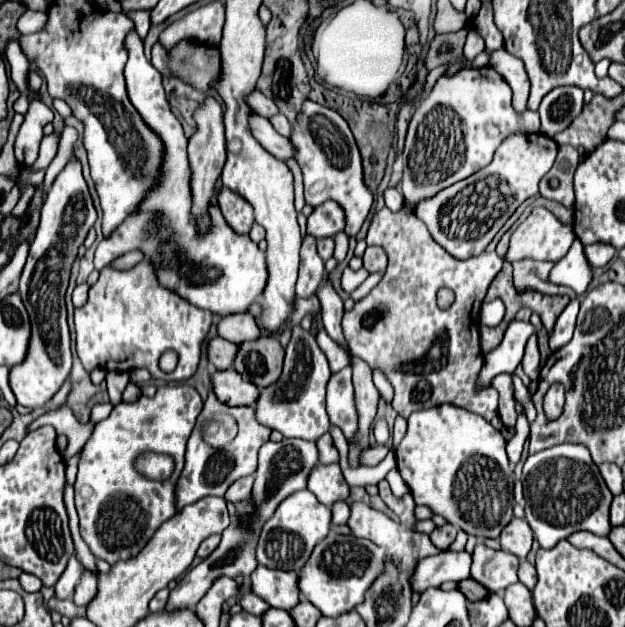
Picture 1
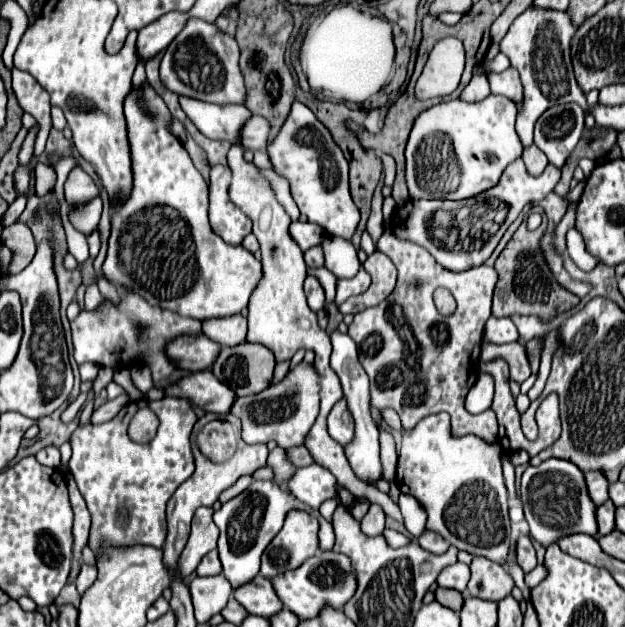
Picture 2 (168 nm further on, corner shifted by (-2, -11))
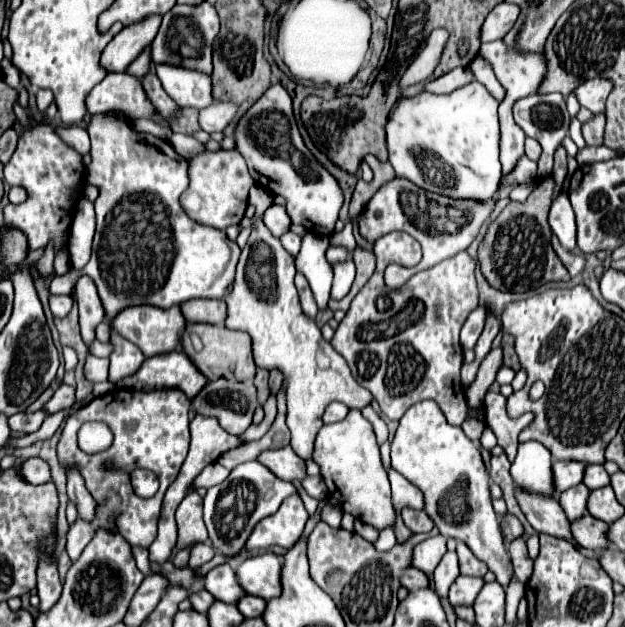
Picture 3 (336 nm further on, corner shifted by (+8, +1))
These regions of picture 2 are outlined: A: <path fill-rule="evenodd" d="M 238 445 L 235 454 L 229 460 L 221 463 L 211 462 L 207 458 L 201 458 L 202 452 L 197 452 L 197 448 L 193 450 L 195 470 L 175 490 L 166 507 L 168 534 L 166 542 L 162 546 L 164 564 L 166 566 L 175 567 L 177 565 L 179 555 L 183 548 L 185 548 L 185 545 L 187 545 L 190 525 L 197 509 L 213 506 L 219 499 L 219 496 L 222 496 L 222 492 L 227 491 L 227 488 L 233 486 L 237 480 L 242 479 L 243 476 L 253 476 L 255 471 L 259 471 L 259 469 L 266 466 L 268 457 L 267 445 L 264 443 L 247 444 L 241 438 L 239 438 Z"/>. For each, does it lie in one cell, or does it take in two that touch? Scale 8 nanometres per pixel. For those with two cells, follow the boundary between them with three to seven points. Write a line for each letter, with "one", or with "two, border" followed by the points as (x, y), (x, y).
A: one

